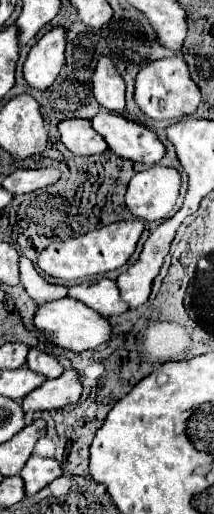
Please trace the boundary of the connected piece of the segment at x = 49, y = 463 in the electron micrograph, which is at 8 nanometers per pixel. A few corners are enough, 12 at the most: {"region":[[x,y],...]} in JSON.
{"region":[[32,455],[20,477],[26,495],[50,485],[62,469],[56,459]]}

